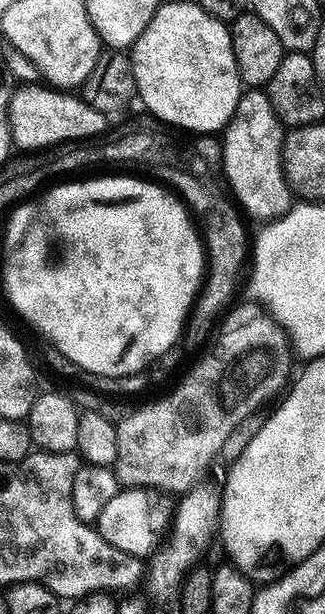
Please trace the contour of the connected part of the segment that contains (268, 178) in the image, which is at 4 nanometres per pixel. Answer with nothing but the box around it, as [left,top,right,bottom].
[219,99,289,230]

